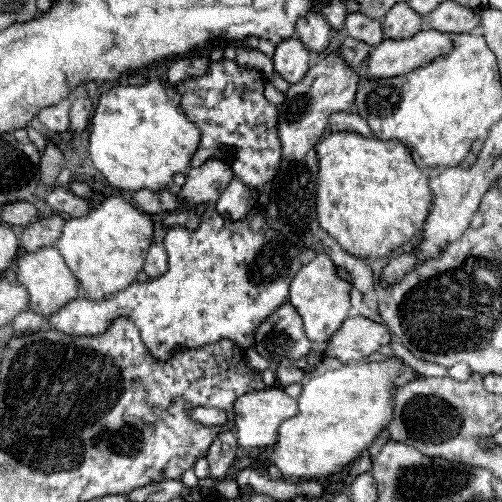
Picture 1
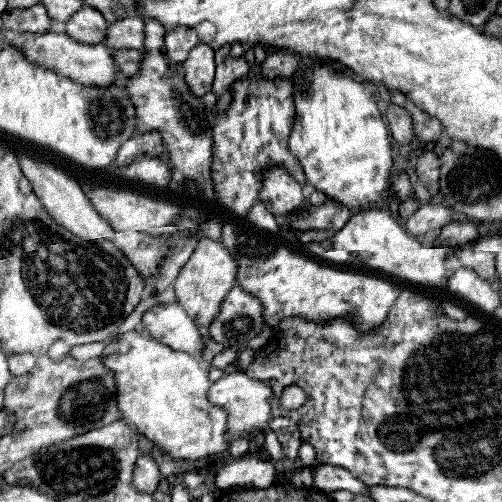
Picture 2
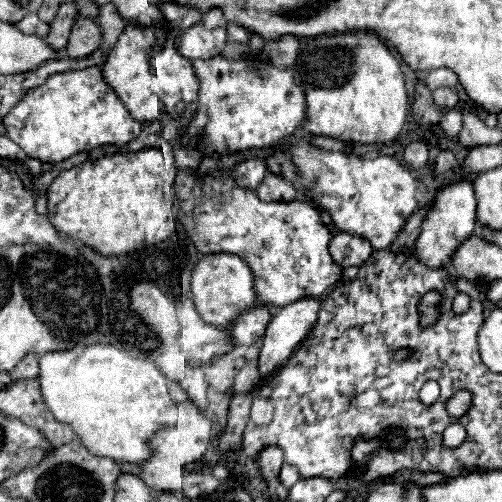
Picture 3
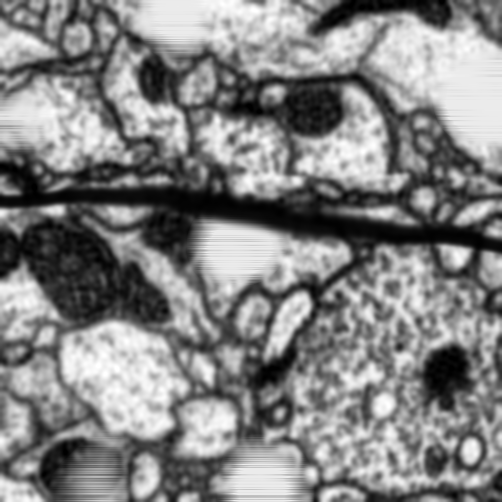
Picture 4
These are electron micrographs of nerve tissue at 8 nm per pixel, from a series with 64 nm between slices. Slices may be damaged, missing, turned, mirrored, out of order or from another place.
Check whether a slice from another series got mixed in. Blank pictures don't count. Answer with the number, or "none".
none

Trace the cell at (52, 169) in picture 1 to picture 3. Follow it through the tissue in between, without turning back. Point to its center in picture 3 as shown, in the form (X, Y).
(424, 111)

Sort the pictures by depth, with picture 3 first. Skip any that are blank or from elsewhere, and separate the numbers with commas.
3, 4, 2, 1

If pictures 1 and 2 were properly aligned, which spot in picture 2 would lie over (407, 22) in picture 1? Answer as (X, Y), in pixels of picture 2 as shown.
(82, 28)

